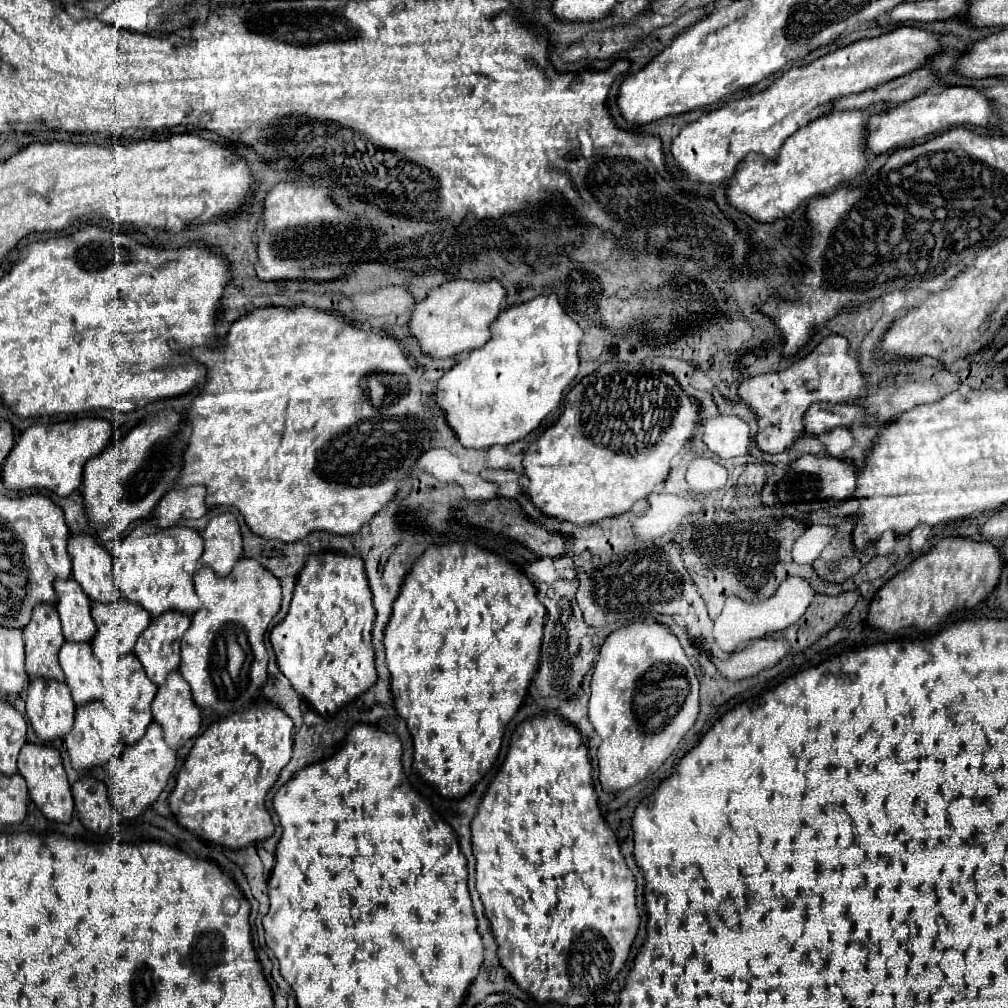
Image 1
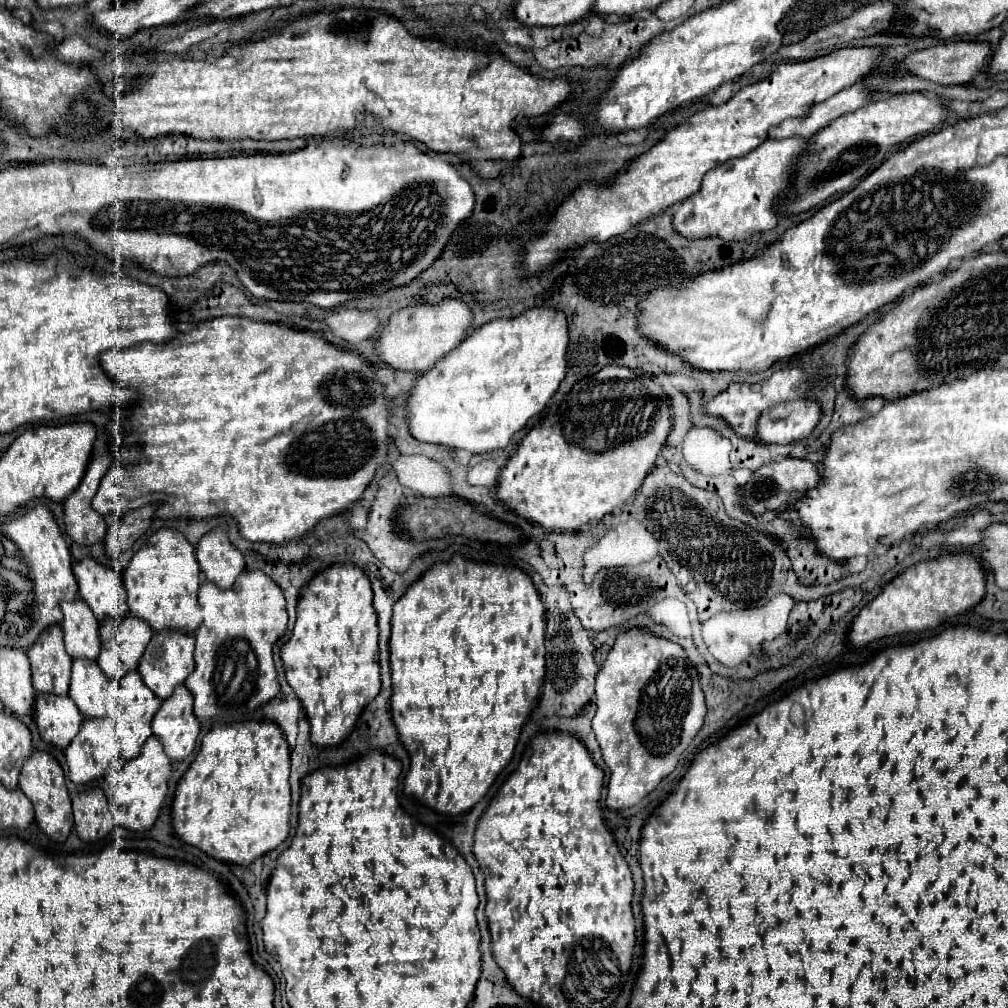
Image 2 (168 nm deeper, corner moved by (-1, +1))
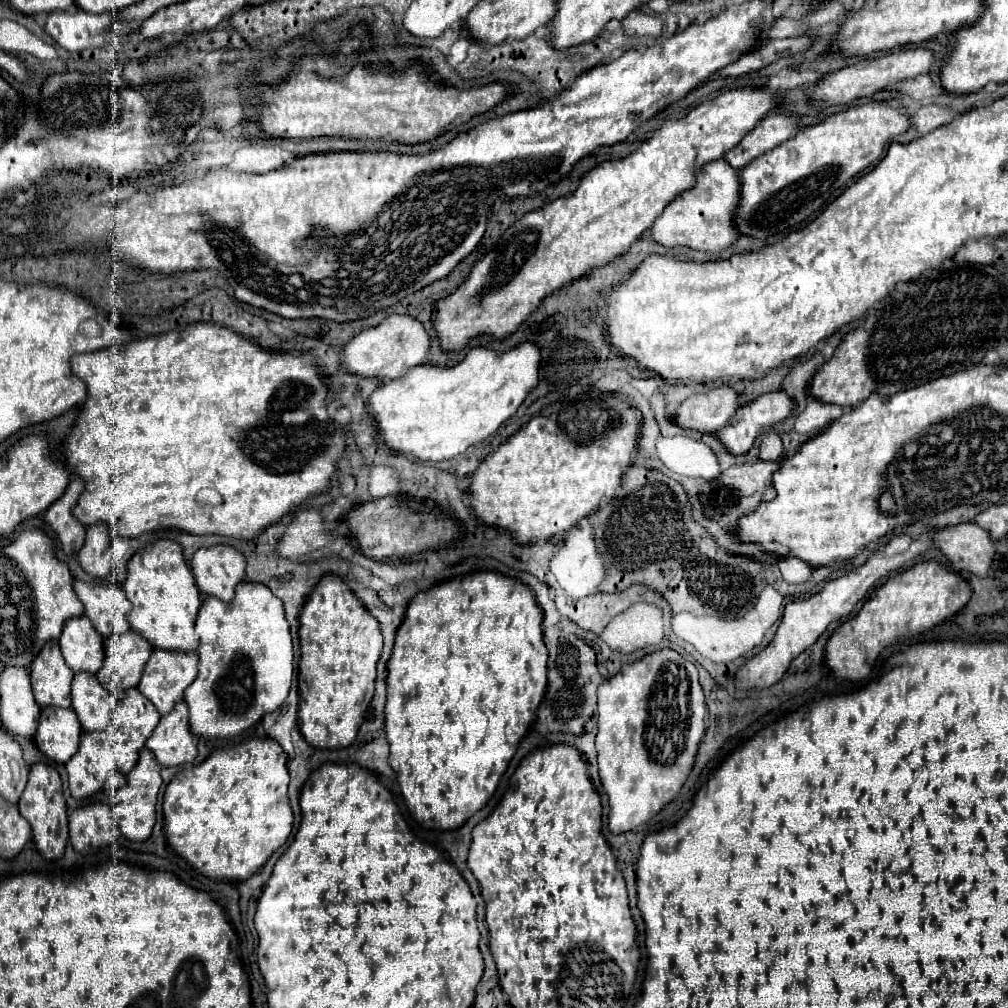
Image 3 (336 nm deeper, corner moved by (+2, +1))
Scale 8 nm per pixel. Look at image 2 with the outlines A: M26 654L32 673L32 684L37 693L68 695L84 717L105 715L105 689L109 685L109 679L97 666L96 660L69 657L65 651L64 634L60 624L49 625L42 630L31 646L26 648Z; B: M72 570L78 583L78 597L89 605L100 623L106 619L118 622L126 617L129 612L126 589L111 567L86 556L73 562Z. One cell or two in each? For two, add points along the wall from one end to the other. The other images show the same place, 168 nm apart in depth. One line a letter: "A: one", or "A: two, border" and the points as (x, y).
A: two, border (72, 659), (67, 689), (68, 694)
B: one

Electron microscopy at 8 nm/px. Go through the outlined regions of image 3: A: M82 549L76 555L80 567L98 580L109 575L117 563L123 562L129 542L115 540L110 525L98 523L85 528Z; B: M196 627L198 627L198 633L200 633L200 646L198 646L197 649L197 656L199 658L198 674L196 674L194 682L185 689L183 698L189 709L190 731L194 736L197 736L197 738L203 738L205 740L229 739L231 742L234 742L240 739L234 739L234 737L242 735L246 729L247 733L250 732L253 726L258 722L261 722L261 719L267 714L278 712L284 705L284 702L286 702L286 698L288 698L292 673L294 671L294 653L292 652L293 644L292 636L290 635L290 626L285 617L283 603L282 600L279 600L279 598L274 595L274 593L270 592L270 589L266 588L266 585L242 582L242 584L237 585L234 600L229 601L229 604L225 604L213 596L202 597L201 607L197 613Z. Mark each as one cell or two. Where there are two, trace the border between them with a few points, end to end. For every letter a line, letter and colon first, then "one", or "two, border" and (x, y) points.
A: one
B: one

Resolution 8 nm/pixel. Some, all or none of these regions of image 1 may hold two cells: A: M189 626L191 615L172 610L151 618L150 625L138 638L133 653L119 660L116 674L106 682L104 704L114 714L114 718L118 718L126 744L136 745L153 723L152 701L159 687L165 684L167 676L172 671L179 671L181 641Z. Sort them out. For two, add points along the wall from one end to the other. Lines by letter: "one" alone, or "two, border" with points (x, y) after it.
A: two, border (133, 652), (141, 664), (145, 675), (158, 687)

